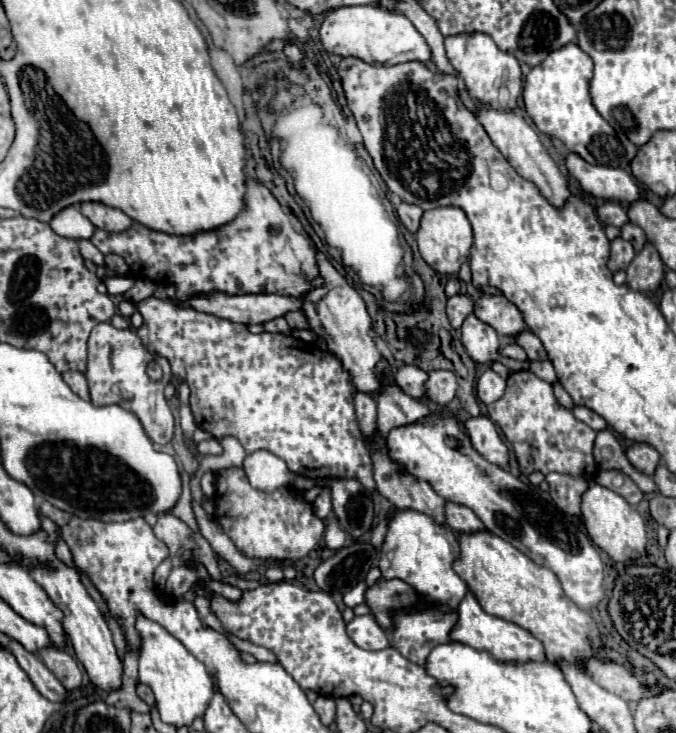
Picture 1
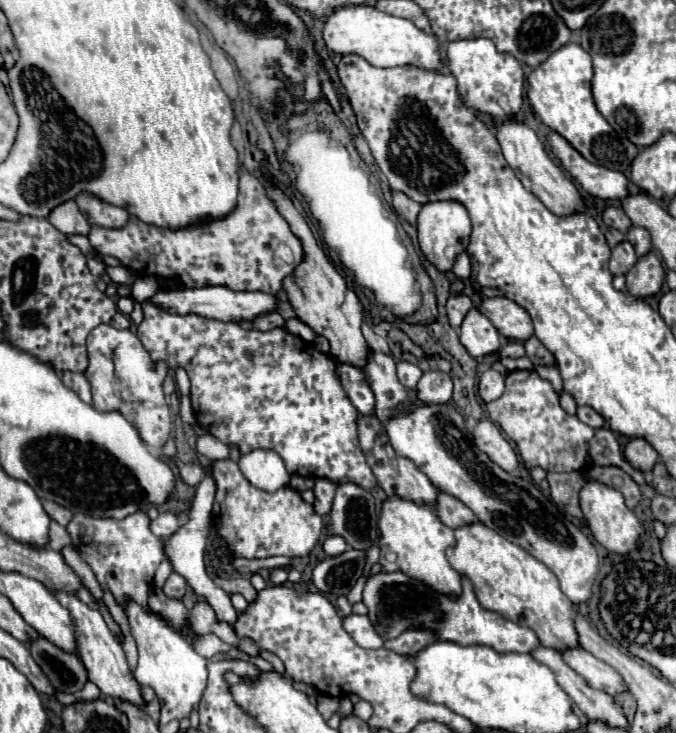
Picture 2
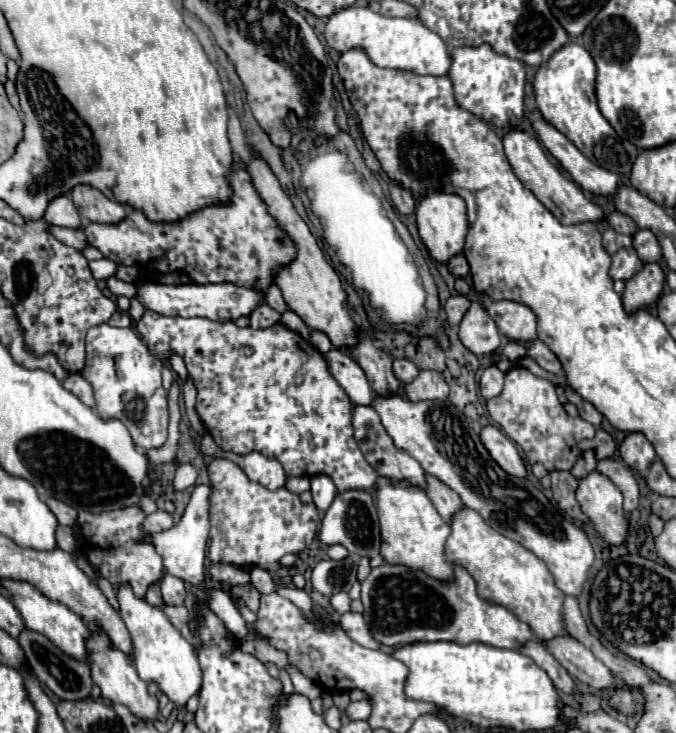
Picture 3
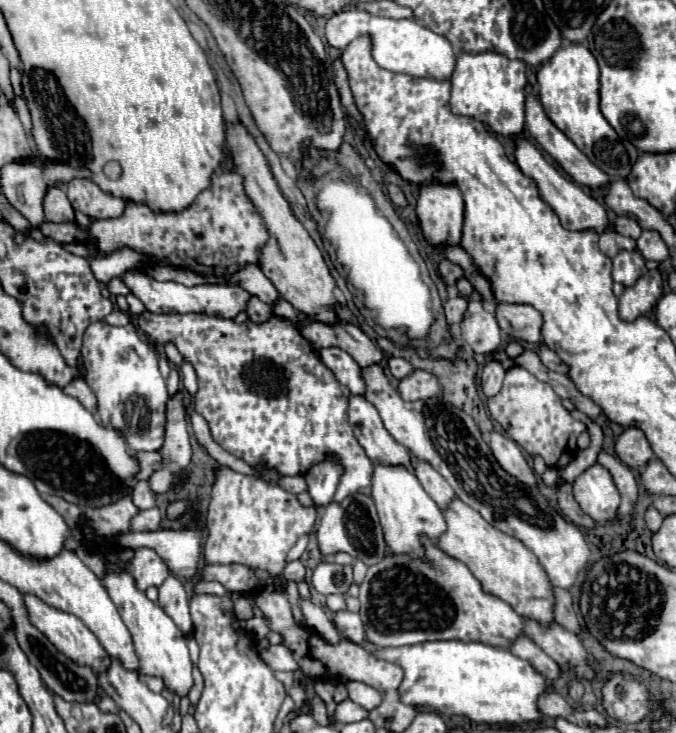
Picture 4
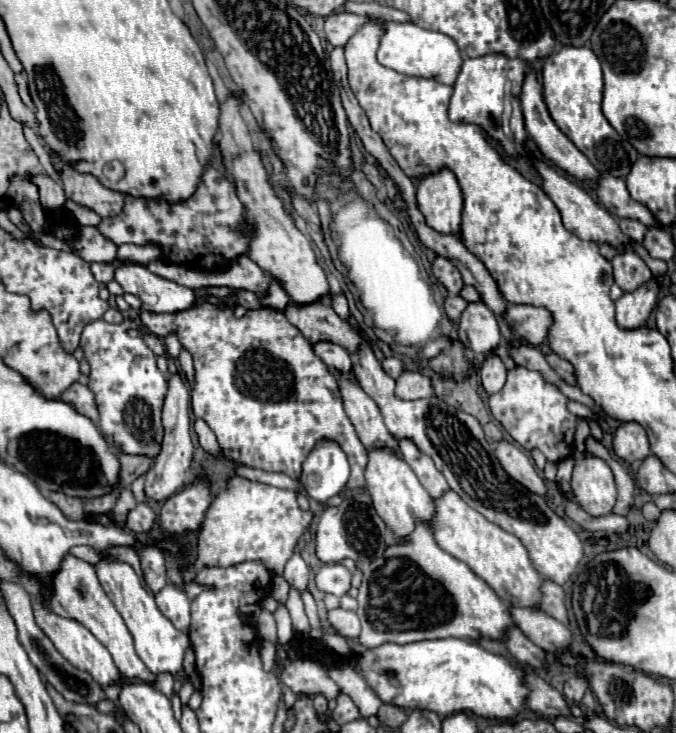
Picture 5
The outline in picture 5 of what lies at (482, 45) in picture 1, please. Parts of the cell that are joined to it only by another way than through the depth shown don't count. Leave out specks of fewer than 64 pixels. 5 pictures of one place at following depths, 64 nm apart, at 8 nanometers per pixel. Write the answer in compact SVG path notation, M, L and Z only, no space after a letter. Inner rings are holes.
M486 54L480 58L466 58L462 64L462 70L458 74L458 80L454 84L454 94L450 98L450 120L452 122L468 122L478 124L490 140L496 140L508 156L516 156L516 152L510 148L510 140L506 138L502 130L502 116L504 110L510 108L510 130L514 132L516 146L524 146L528 140L528 134L524 130L524 118L520 110L520 88L524 80L524 68L526 64L518 58L508 58L504 54Z

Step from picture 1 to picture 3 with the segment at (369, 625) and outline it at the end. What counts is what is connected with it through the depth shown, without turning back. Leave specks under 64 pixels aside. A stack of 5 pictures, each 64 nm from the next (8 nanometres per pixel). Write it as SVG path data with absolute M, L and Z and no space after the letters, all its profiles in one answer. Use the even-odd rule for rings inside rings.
M346 612L340 616L340 626L344 628L344 632L348 634L348 638L352 638L356 644L364 646L364 648L380 648L380 644L372 638L362 614L356 612Z

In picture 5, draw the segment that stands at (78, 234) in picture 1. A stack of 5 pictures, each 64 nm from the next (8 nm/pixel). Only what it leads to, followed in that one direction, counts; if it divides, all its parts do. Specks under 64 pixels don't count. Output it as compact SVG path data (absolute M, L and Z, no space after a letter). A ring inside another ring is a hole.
M34 174L30 176L32 184L38 186L38 194L40 194L40 204L48 210L48 212L58 212L64 208L64 190L58 182L54 182L50 176L46 174Z

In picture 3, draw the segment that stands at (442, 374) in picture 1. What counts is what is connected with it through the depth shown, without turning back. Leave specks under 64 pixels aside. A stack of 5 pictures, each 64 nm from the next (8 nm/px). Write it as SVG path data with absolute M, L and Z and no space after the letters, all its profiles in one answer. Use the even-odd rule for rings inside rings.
M420 370L412 384L404 384L404 394L412 402L420 400L446 400L448 398L448 384L440 372Z

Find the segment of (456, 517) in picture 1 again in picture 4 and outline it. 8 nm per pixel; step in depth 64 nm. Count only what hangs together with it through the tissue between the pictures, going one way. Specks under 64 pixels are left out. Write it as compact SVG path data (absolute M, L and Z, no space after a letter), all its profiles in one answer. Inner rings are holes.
M410 454L410 460L412 460L412 468L414 468L414 474L416 478L420 480L420 484L424 486L424 490L430 494L430 498L440 506L440 508L446 508L448 502L454 498L454 490L452 486L424 460L416 458Z

